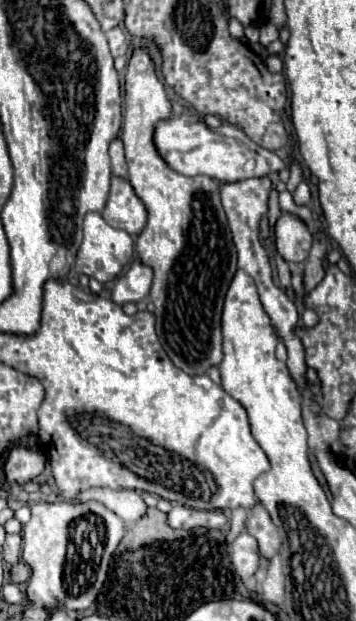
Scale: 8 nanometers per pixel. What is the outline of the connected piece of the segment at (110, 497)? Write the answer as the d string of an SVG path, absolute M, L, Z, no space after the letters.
M89 488L77 496L77 500L99 500L123 520L139 520L147 506L137 490L111 490L111 488Z

